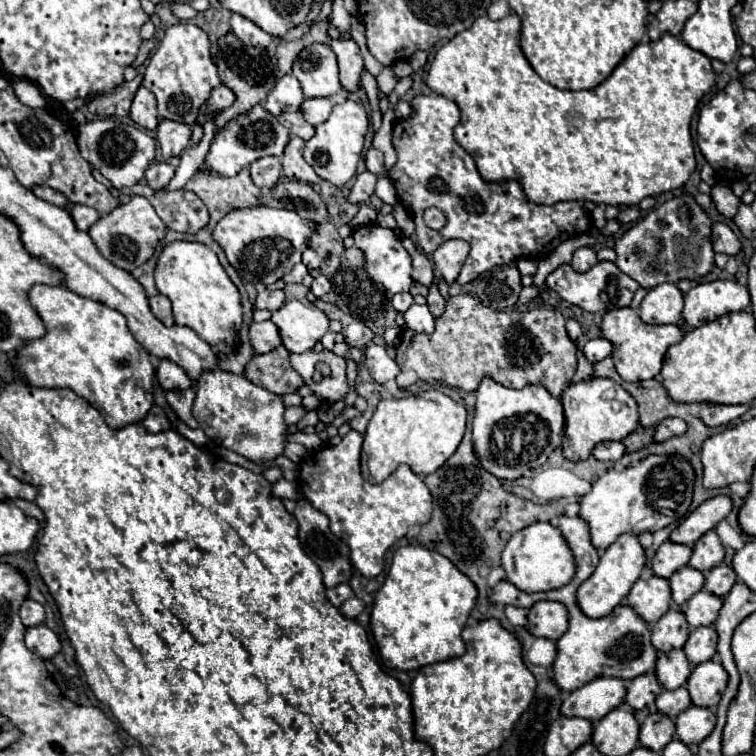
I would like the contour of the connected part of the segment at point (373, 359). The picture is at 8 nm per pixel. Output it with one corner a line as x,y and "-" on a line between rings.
369,344
365,348
365,364
367,364
369,374
379,384
383,384
383,382
387,382
399,374
395,360
387,354
385,346
379,346
379,344

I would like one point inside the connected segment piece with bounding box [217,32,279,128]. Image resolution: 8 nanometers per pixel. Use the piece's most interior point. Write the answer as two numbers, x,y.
250,71

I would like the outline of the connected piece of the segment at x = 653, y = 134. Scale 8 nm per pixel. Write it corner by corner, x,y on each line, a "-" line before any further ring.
513,12
497,22
487,16
477,18
469,30
437,50
427,72
427,86
461,108
463,118
455,126
455,140
473,156
483,178
517,180
535,204
579,200
605,206
635,206
647,196
671,192
689,180
697,168
691,118
699,100
715,86
715,72
705,54
691,50
673,34
663,34
657,42
635,46
597,88
573,94
539,78
519,46
519,32
521,18

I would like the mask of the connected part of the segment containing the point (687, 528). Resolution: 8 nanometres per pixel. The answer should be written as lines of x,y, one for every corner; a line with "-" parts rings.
725,494
715,496
707,502
703,502
697,510
693,510
673,532
671,540
679,544
693,546
703,534
713,530
733,508
733,500

